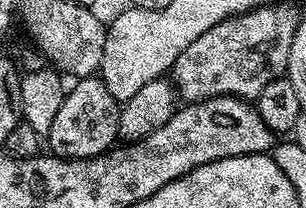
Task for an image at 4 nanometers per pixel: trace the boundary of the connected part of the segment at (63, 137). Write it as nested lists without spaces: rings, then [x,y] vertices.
[[[80,77],[76,83],[67,88],[62,106],[54,117],[54,125],[50,125],[46,136],[46,147],[51,154],[59,155],[61,159],[93,159],[95,155],[103,155],[117,142],[120,133],[121,103],[106,89],[103,79],[99,77]]]

